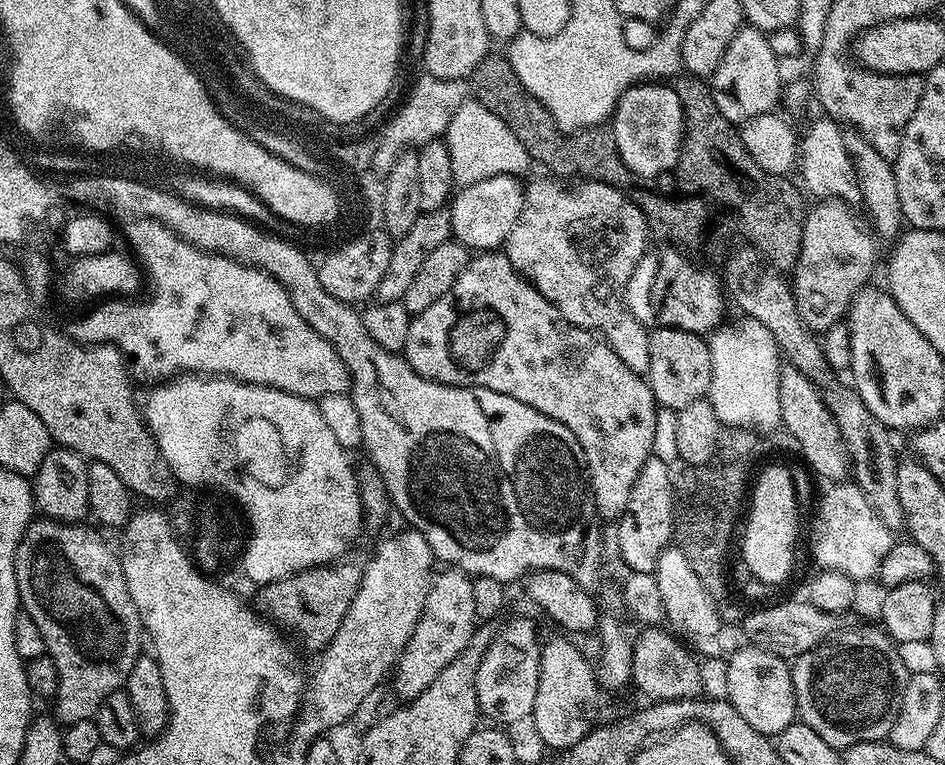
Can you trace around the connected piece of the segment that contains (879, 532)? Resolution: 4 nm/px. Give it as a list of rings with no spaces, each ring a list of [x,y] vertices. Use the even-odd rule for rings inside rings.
[[[836,482],[820,500],[820,533],[812,556],[821,569],[841,572],[857,582],[863,582],[877,575],[882,558],[891,550],[894,533],[878,518],[870,506],[866,494],[855,482]]]

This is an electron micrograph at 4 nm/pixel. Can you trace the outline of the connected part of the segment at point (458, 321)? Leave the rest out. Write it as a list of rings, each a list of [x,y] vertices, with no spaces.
[[[484,250],[473,255],[454,286],[438,302],[413,315],[402,355],[427,380],[498,390],[498,394],[510,394],[510,398],[518,398],[518,402],[526,402],[526,406],[534,406],[534,410],[562,422],[578,438],[578,446],[582,446],[588,460],[596,511],[611,522],[619,521],[624,515],[630,490],[634,490],[634,482],[654,446],[658,405],[652,388],[643,375],[632,372],[595,332],[587,332],[562,318],[558,306],[551,304],[514,270],[503,251]]]

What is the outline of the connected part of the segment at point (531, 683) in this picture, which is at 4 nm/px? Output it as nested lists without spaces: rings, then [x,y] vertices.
[[[512,620],[507,625],[501,627],[499,634],[496,636],[495,642],[486,650],[486,654],[482,658],[482,666],[478,666],[478,678],[476,679],[476,693],[478,694],[478,703],[480,703],[480,711],[485,717],[489,716],[489,721],[495,722],[500,726],[508,726],[504,724],[516,724],[519,720],[527,721],[532,714],[534,706],[534,698],[538,694],[538,678],[540,677],[540,649],[542,647],[541,637],[536,637],[536,628],[528,620]]]

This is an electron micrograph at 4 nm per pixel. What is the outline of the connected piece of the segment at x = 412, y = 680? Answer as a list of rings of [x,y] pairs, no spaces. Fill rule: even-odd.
[[[459,569],[442,571],[433,577],[420,618],[394,667],[394,690],[404,702],[418,697],[454,658],[460,656],[478,626],[471,577]]]

